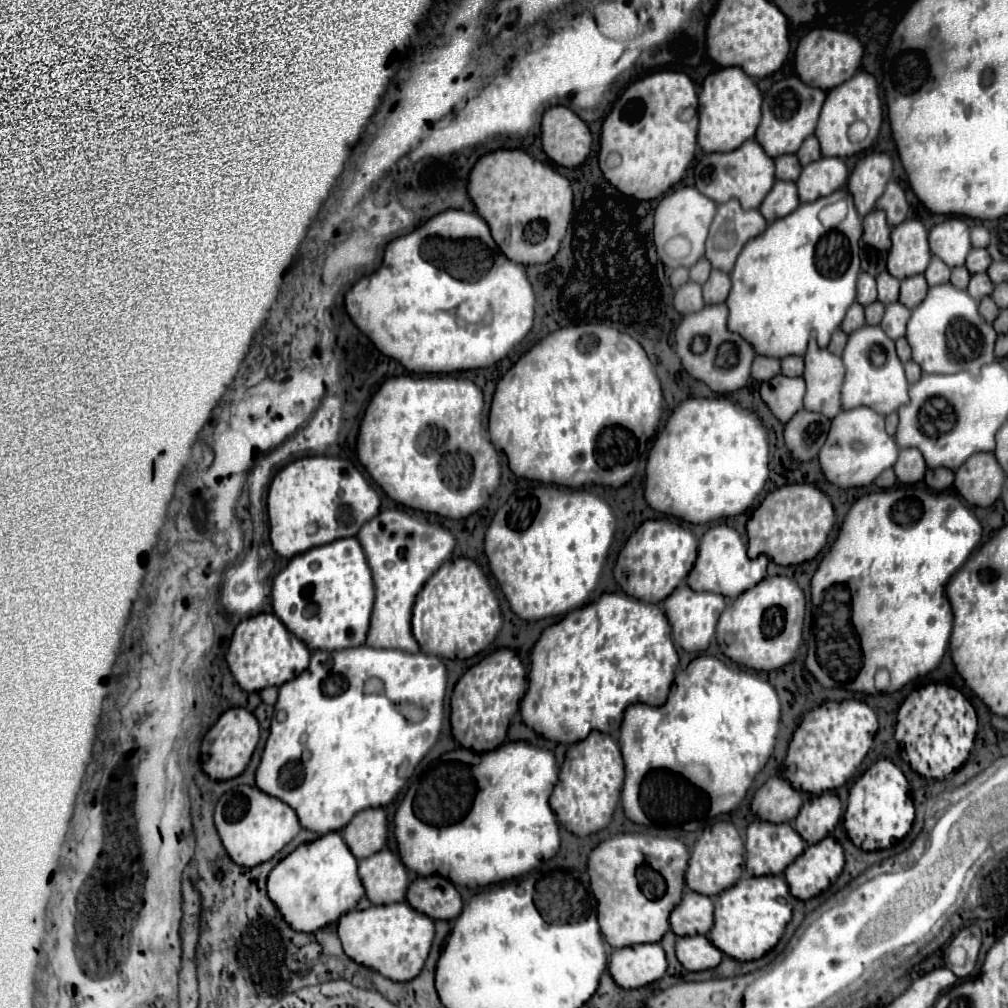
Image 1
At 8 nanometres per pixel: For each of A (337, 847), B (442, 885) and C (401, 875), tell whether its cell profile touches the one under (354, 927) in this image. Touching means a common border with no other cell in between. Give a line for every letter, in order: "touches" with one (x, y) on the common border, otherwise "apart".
A: touches (344, 914)
B: touches (418, 911)
C: touches (388, 903)

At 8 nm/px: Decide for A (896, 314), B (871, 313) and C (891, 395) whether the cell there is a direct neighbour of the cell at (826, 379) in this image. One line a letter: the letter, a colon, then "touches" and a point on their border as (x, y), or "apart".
A: apart
B: apart
C: touches (842, 383)

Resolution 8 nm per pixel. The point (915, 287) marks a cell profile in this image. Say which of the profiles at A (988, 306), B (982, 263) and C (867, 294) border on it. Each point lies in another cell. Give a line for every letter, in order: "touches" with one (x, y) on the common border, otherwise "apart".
A: apart
B: apart
C: apart

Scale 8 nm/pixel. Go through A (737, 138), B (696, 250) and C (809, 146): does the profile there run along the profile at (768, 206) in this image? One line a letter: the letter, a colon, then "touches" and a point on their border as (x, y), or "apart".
A: apart
B: apart
C: apart

